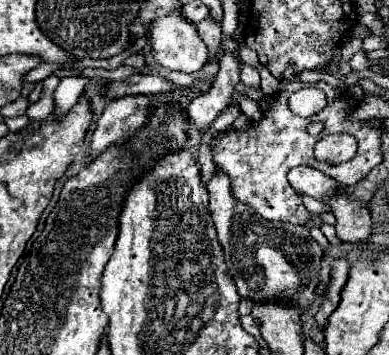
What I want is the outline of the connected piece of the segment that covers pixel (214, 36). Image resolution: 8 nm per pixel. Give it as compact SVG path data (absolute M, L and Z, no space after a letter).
M212 16L208 18L208 20L204 20L204 22L200 22L198 24L198 34L200 34L200 38L204 40L204 44L208 46L208 52L210 52L210 58L216 54L216 50L218 50L218 46L220 46L220 40L222 40L222 26L220 26L220 22L216 22Z

